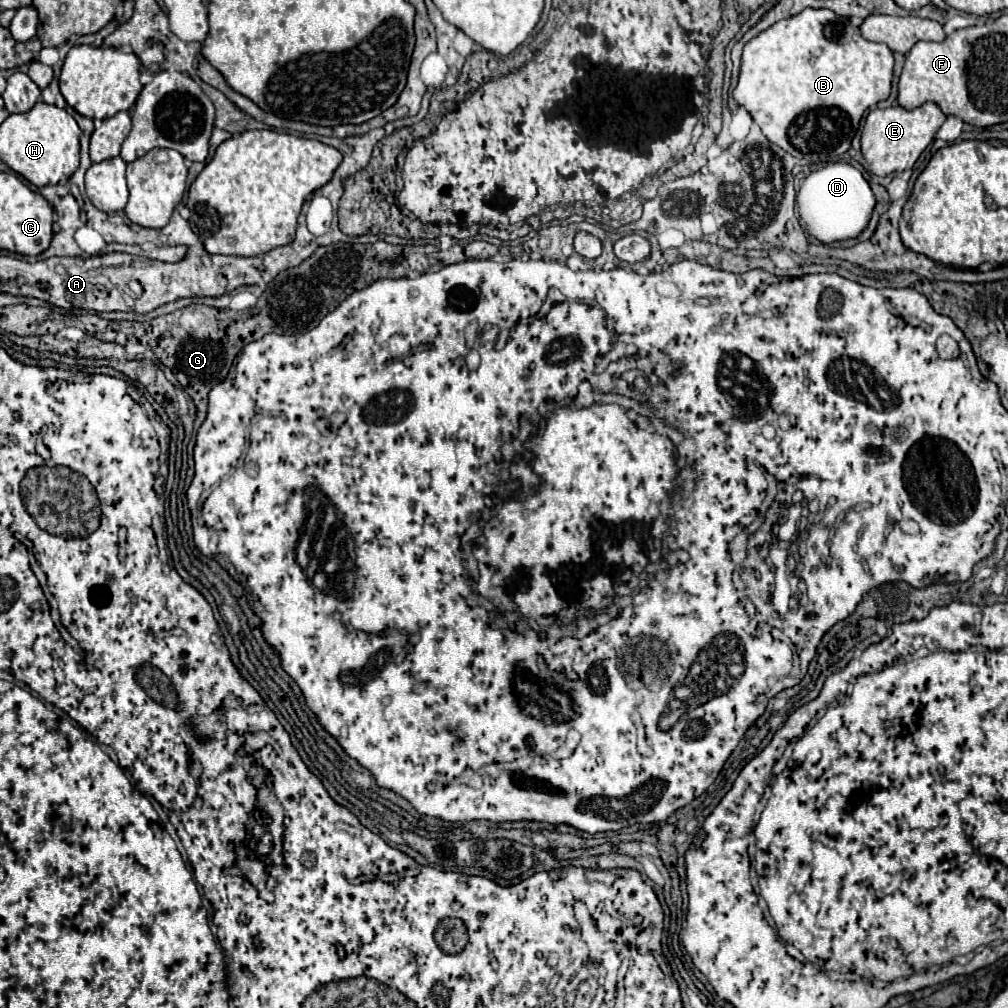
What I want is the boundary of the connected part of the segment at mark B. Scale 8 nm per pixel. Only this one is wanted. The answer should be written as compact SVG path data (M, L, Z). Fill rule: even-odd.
M805 9L795 17L777 21L745 43L733 99L747 109L773 145L809 163L831 163L851 147L863 113L889 97L891 79L893 53L885 43L863 39L849 19L839 17L829 9Z

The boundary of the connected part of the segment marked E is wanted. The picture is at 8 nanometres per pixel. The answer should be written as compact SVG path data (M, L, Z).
M923 103L917 109L901 109L901 107L887 107L887 109L873 109L869 111L861 135L861 153L867 161L867 171L873 175L885 177L889 173L899 173L911 169L917 157L925 151L925 147L933 141L937 129L943 125L947 117L935 103Z

